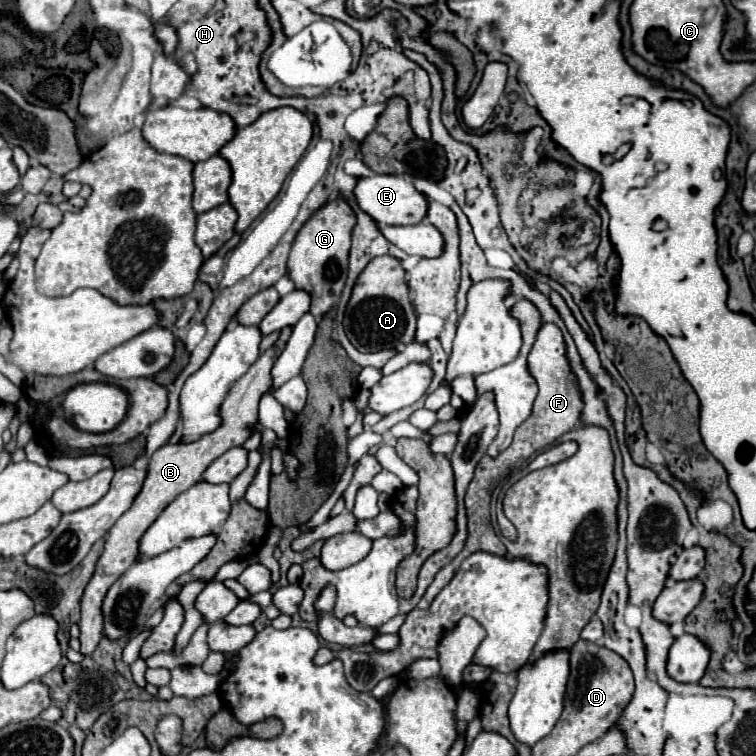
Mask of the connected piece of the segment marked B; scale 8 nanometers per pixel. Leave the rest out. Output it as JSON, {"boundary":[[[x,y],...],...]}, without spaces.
{"boundary":[[[282,328],[280,338],[274,342],[274,346],[268,348],[264,352],[264,356],[260,356],[250,366],[246,376],[242,376],[242,380],[238,380],[238,384],[234,384],[234,388],[230,388],[230,396],[226,398],[226,404],[222,404],[222,428],[214,430],[210,436],[202,436],[202,440],[198,440],[198,444],[164,444],[150,458],[142,490],[136,494],[130,510],[124,512],[118,518],[118,522],[110,528],[106,544],[104,544],[104,552],[96,562],[94,576],[88,582],[88,586],[84,588],[84,594],[80,600],[82,616],[78,622],[78,626],[80,626],[80,652],[84,656],[90,656],[96,650],[98,642],[102,640],[102,608],[100,608],[102,600],[104,600],[108,588],[138,560],[138,544],[140,544],[142,534],[150,528],[150,524],[162,514],[162,510],[178,494],[182,494],[184,490],[188,490],[190,486],[194,486],[202,478],[202,472],[218,456],[222,456],[230,448],[242,446],[246,442],[246,438],[250,436],[250,432],[246,432],[246,424],[254,424],[254,420],[258,420],[260,396],[270,390],[270,368],[272,368],[274,360],[278,358],[278,352],[282,352],[282,348],[286,346],[288,338],[290,338],[290,328]]]}

